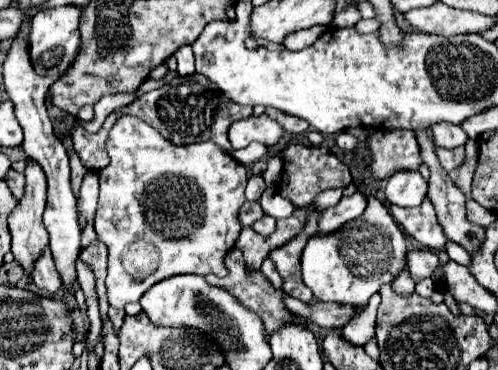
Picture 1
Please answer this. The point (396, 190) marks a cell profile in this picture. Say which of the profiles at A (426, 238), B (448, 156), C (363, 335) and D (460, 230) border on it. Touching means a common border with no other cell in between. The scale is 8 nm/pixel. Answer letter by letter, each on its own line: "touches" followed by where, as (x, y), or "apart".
A: touches (407, 206)
B: apart
C: apart
D: touches (427, 188)

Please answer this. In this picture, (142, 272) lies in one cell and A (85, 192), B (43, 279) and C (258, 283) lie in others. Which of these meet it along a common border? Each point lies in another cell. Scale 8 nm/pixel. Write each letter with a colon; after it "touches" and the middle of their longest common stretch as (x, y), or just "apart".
A: touches (98, 195)
B: apart
C: touches (224, 266)

